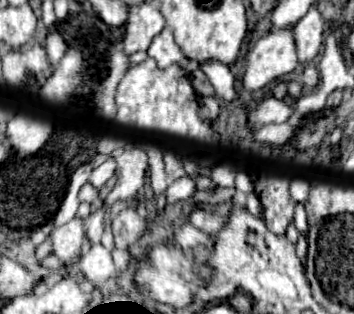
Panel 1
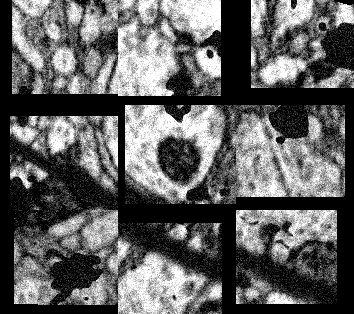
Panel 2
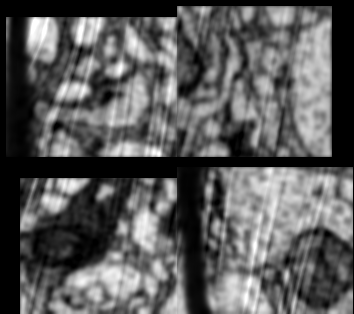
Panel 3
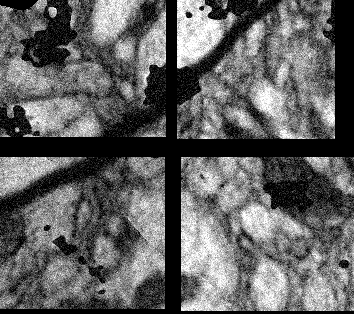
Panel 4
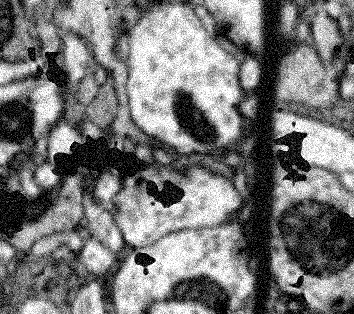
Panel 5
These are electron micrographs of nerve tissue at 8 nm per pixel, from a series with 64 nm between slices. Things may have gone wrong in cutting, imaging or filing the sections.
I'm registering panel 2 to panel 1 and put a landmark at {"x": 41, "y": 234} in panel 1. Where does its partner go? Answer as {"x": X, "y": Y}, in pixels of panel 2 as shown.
{"x": 60, "y": 229}

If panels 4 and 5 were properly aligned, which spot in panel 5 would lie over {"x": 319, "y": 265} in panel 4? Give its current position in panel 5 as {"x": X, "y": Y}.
{"x": 38, "y": 293}

